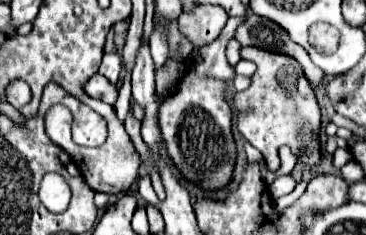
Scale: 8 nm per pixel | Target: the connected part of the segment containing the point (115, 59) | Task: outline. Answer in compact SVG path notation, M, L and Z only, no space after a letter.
M104 54L104 60L100 64L100 74L106 76L110 82L118 84L120 70L122 70L122 58L118 54Z

